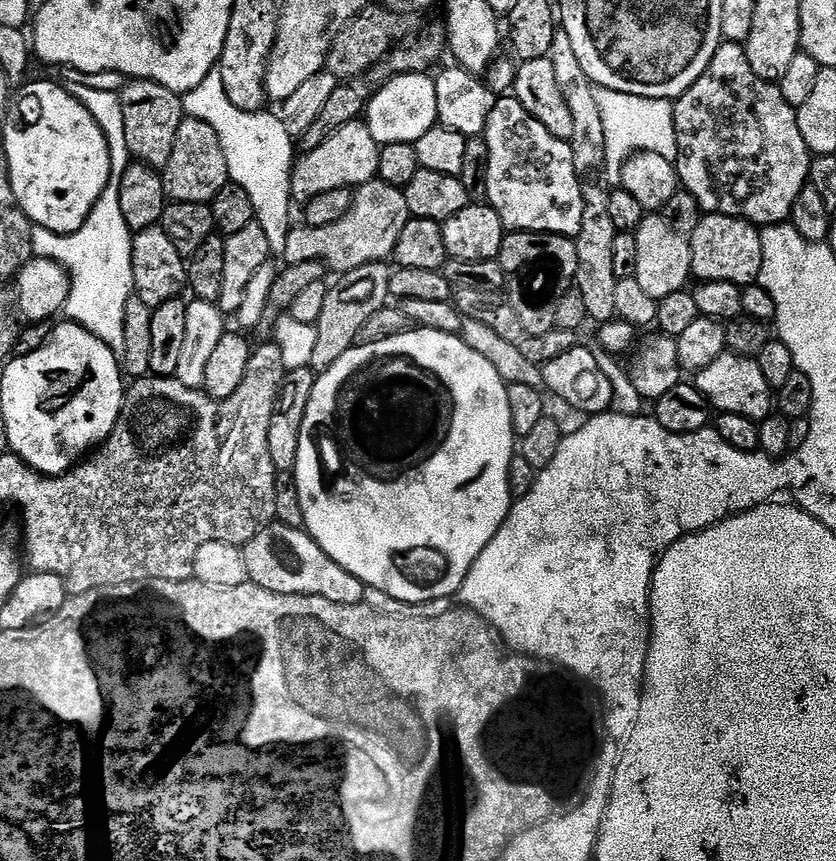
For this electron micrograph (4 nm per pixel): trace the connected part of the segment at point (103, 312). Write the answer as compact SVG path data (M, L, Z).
M73 83L70 91L75 100L82 102L82 106L86 106L86 110L90 110L90 114L98 122L100 129L103 130L110 150L113 176L108 179L106 190L102 190L98 202L92 207L90 214L84 220L84 225L77 232L71 232L68 236L58 236L45 228L33 227L32 250L36 256L45 256L48 260L57 260L67 270L72 282L68 300L63 307L63 311L68 312L67 319L73 324L81 324L83 328L90 330L90 334L94 334L99 340L106 342L106 346L110 346L112 352L123 354L126 350L126 338L124 337L126 302L134 295L132 287L132 237L134 233L128 227L126 218L122 218L122 201L118 199L120 193L119 176L127 170L130 163L128 147L126 146L126 118L122 118L124 107L119 95L110 90L94 90L85 84Z

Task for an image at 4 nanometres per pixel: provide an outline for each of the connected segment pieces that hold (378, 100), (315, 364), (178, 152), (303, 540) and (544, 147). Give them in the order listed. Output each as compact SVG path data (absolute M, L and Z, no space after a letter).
M410 72L388 80L376 92L365 109L365 121L374 140L381 147L398 144L415 144L418 138L437 125L437 86L429 73Z
M387 263L367 264L358 266L354 270L343 273L336 281L331 281L326 302L322 306L322 314L314 326L316 329L316 341L314 342L314 355L310 357L310 367L313 372L319 374L324 372L346 350L350 350L356 344L358 334L362 326L366 326L366 321L374 318L378 310L382 310L389 303L390 278L393 269L387 268Z
M183 120L178 126L178 138L174 138L170 162L162 175L164 194L169 201L211 205L218 192L230 182L226 154L222 154L222 142L218 142L214 129L201 120Z
M279 522L265 524L261 532L243 545L242 551L249 581L266 590L274 590L278 594L317 596L339 604L365 603L366 585L338 566L338 562L334 562L334 558L330 558L303 527L295 528Z
M512 94L501 95L493 103L482 135L488 147L486 200L502 218L505 229L577 236L582 226L584 199L574 170L571 143L550 134Z

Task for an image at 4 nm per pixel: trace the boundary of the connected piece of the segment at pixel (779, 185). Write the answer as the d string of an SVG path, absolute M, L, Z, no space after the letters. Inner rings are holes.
M721 43L710 66L706 66L706 70L698 78L698 82L694 82L694 86L690 86L690 90L686 90L686 94L682 94L675 100L672 113L674 114L676 145L678 146L678 154L674 161L676 174L683 191L694 194L694 198L700 203L700 207L705 213L721 212L724 216L737 216L743 220L749 220L757 226L783 224L791 217L792 207L798 194L809 183L808 168L812 164L812 156L806 142L802 142L802 130L798 130L796 109L790 106L790 102L786 102L782 90L773 81L764 80L758 74L754 74L743 43Z

